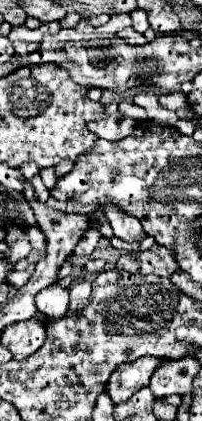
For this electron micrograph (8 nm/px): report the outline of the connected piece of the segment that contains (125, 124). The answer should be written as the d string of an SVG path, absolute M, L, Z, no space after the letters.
M121 113L107 115L99 121L89 123L89 129L93 129L93 133L97 133L101 139L107 139L107 141L119 141L121 137L127 137L129 133L133 133L135 127L137 123L129 117L123 117Z

